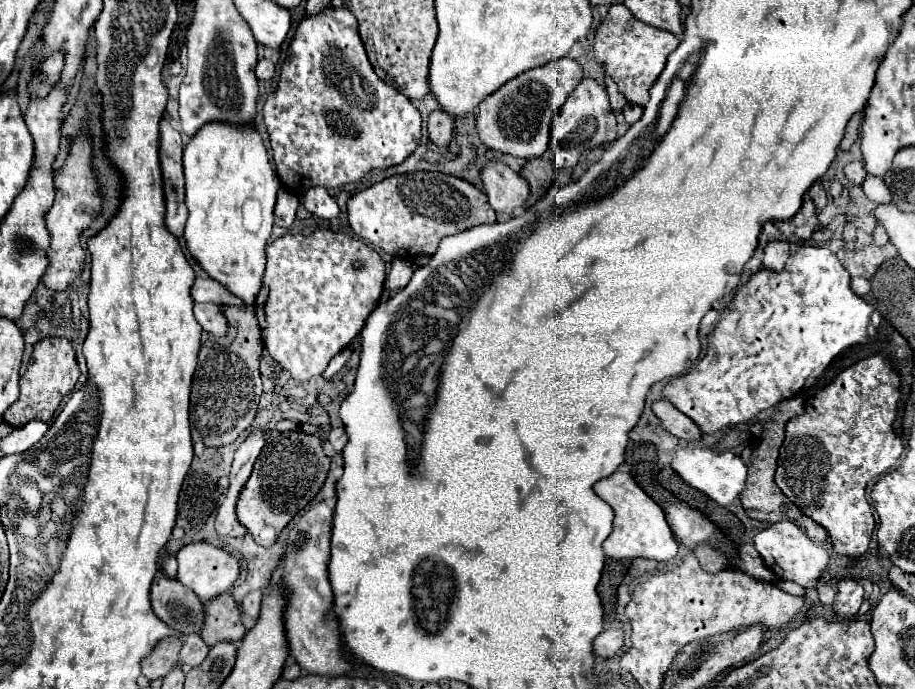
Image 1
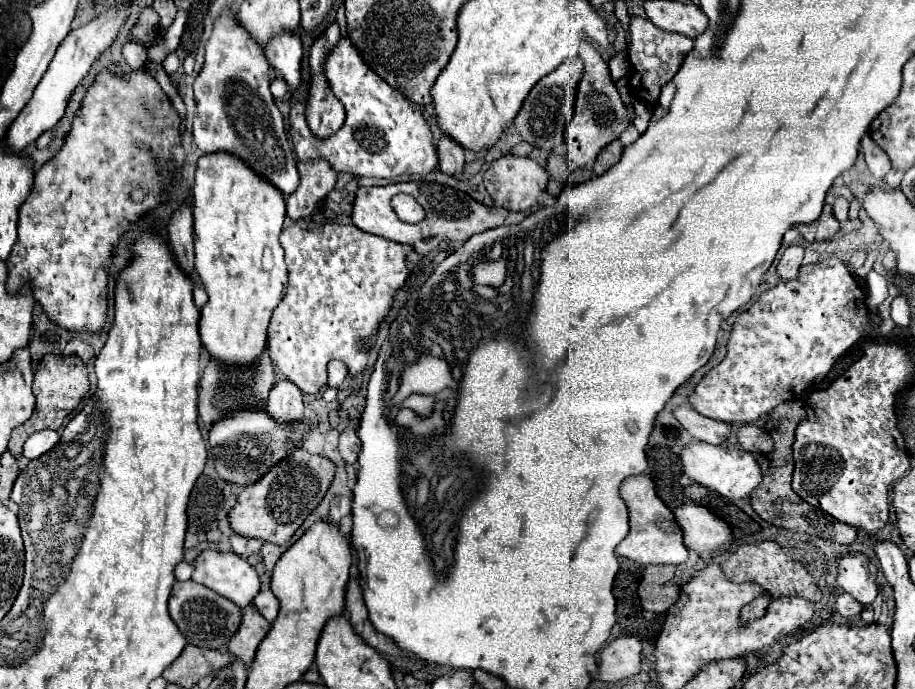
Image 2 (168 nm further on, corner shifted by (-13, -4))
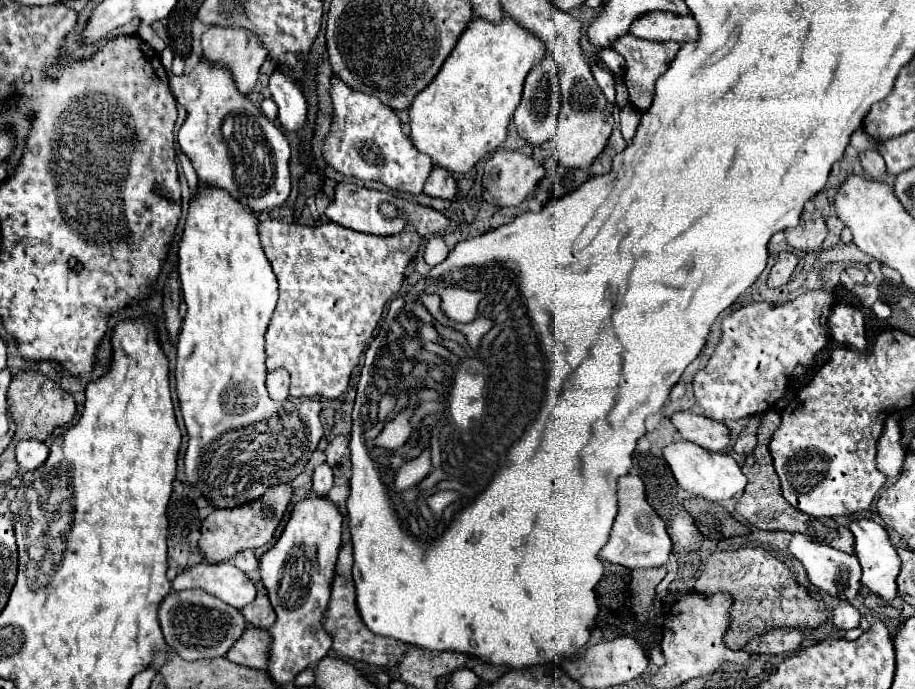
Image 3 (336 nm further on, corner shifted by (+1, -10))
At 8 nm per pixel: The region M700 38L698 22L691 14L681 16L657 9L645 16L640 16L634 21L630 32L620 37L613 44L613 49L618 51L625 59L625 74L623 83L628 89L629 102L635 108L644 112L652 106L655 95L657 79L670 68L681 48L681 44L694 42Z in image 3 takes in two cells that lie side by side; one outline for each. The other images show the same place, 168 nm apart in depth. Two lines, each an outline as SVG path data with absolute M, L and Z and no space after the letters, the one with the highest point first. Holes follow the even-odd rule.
M657 9L634 21L629 34L655 42L683 44L700 38L698 22L691 14L681 16Z
M632 34L620 37L613 44L613 49L625 59L623 83L628 89L629 102L643 114L652 106L657 79L670 68L670 64L674 61L680 48L681 44L675 42L648 41Z

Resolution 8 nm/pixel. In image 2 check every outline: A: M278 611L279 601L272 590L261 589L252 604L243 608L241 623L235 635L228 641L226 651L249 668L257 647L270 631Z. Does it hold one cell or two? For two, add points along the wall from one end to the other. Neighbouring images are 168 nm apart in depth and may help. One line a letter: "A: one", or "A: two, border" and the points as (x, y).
A: two, border (251, 605), (261, 614), (270, 624)

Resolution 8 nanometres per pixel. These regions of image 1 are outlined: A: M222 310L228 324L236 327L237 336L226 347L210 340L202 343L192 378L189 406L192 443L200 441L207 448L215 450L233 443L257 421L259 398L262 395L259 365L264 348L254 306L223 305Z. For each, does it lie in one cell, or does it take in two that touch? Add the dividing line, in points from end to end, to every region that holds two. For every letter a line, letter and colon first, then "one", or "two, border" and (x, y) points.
A: one

